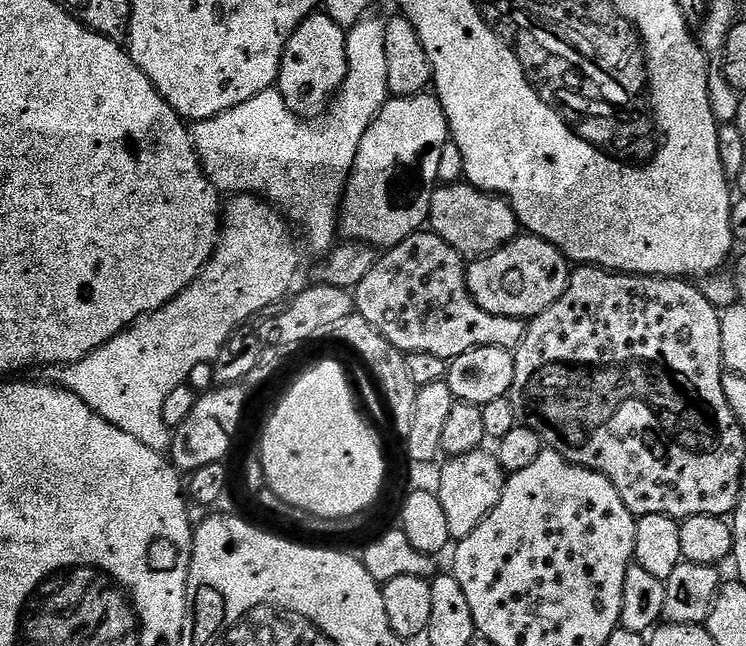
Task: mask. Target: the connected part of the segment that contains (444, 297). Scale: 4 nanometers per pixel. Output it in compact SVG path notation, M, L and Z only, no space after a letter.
M421 230L405 238L401 244L395 244L379 257L366 278L354 289L356 312L370 322L405 354L435 354L451 362L462 354L482 346L498 346L515 350L524 341L526 324L509 316L495 316L478 306L468 292L468 270L465 257L457 254L453 248L431 230Z

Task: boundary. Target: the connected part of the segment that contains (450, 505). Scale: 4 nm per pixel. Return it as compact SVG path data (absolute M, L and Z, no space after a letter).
M469 450L461 456L453 456L440 472L438 495L442 510L446 510L446 527L456 542L474 534L476 527L492 513L494 506L498 506L504 489L506 473L503 466L491 451L484 451Z

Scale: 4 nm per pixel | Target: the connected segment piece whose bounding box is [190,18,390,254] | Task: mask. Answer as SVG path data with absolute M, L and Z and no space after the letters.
M361 19L359 24L347 29L348 33L348 73L346 82L336 94L336 99L332 101L328 111L321 118L305 118L296 115L282 98L282 94L275 87L266 89L262 94L250 98L250 102L242 102L242 106L234 106L234 110L226 110L209 120L197 120L191 125L190 131L192 141L196 146L196 152L200 156L200 164L204 167L204 172L208 175L208 181L224 194L259 194L267 203L275 206L293 225L300 224L304 231L304 236L308 239L308 244L316 252L328 254L337 247L338 225L342 219L342 205L344 194L348 191L348 177L352 175L352 167L358 158L358 148L362 146L362 138L366 134L368 127L374 122L376 115L383 110L384 105L390 99L388 90L388 70L386 68L386 34L384 33L385 21Z

